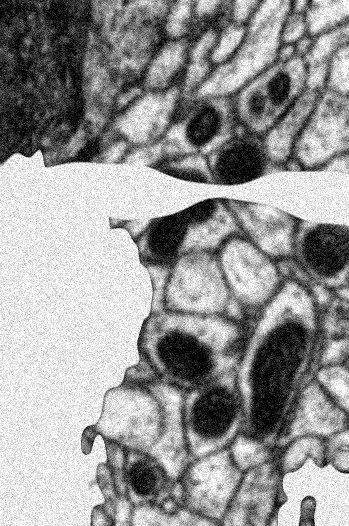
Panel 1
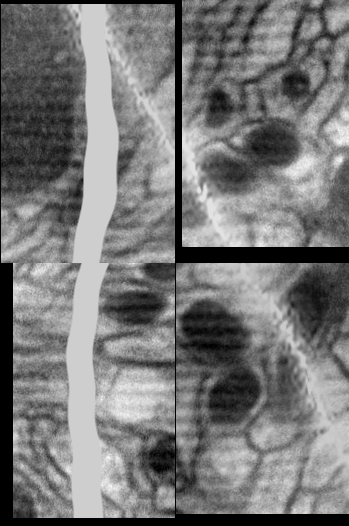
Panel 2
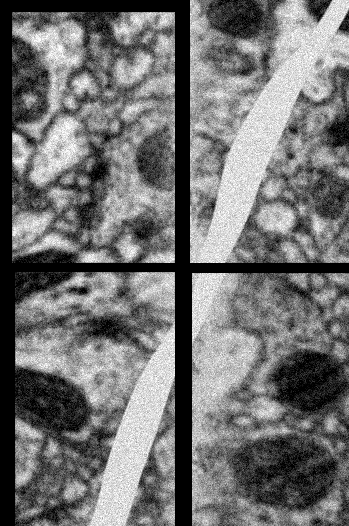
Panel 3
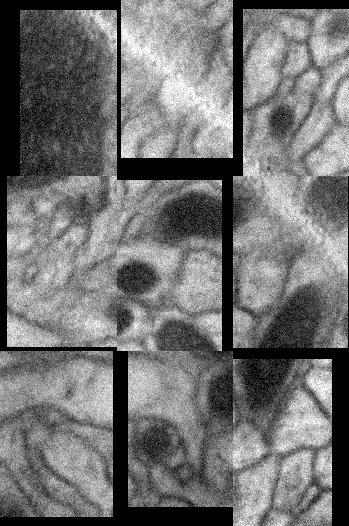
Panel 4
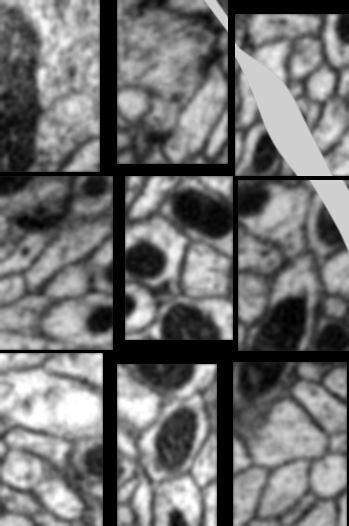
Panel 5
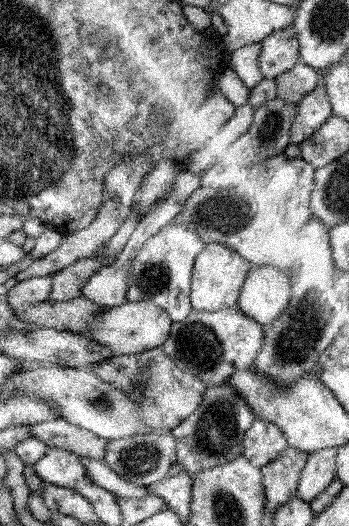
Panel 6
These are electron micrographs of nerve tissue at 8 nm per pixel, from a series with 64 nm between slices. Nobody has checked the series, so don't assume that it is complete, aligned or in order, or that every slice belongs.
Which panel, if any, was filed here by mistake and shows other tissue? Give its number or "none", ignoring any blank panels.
3

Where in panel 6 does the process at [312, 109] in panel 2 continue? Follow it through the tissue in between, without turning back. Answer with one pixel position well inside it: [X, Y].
[315, 110]

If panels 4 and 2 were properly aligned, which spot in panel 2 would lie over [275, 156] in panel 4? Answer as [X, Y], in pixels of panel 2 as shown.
[292, 123]

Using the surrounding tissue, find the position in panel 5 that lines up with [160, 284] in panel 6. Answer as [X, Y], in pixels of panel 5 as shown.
[154, 265]

